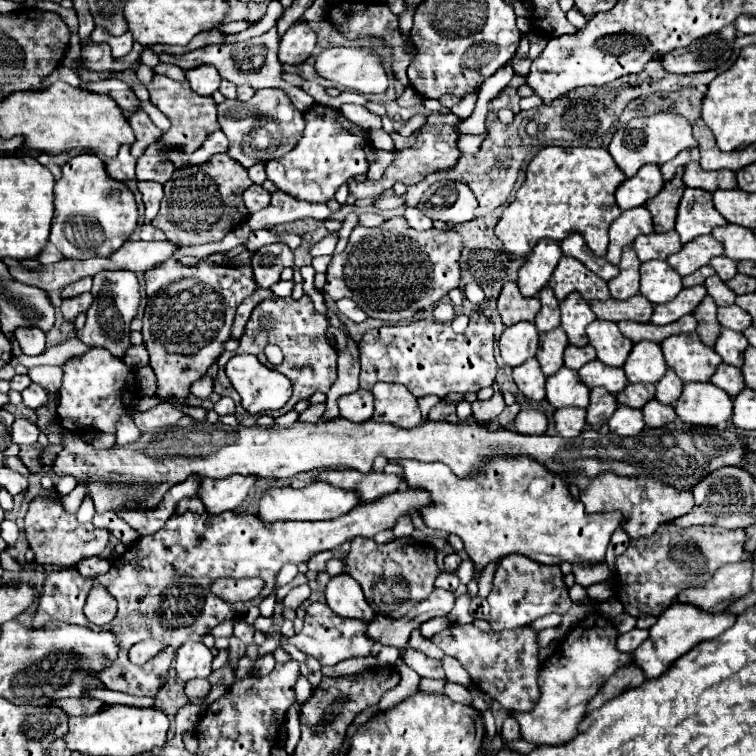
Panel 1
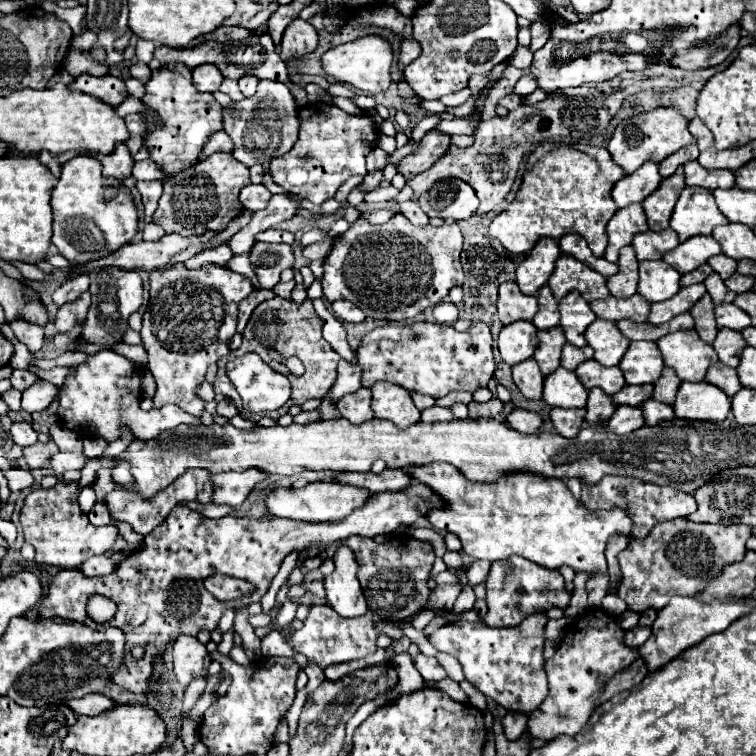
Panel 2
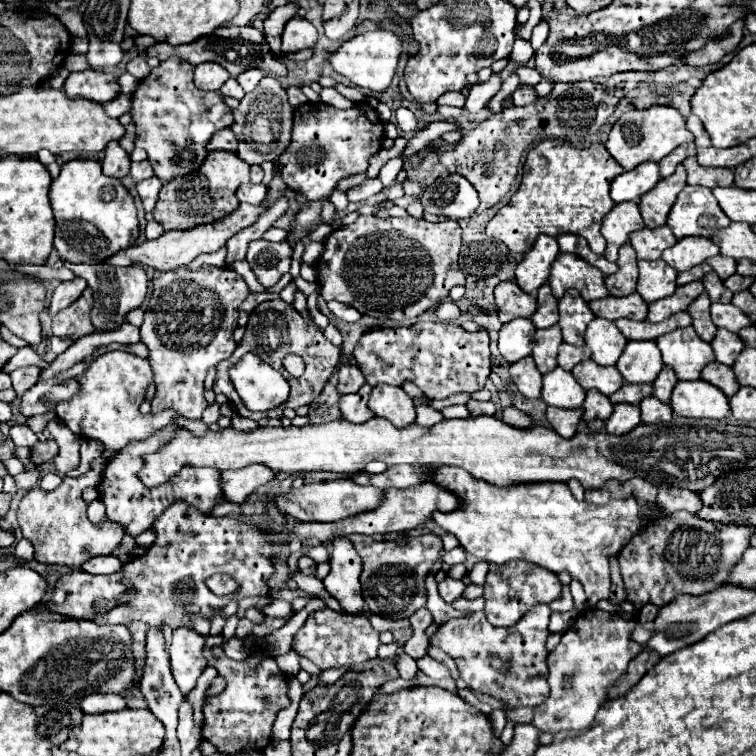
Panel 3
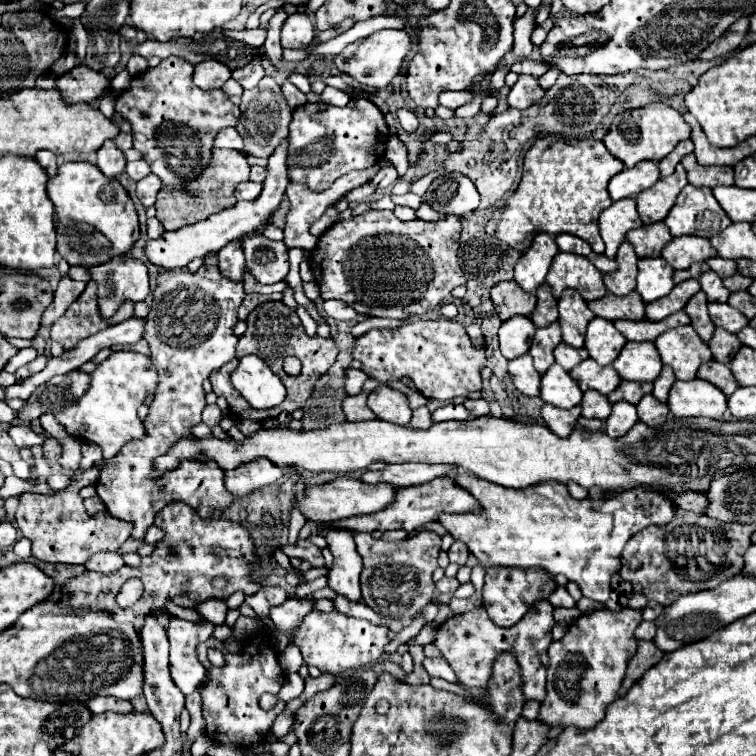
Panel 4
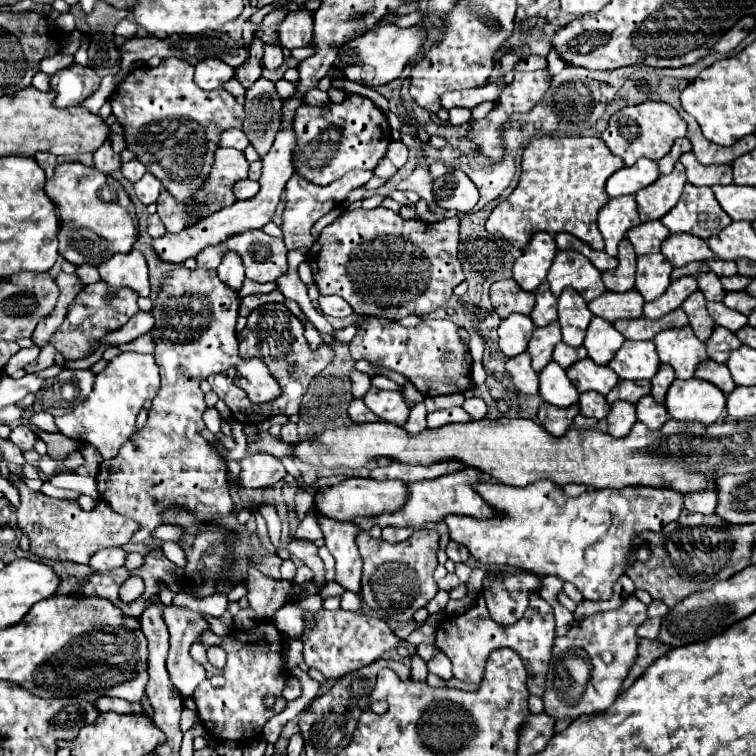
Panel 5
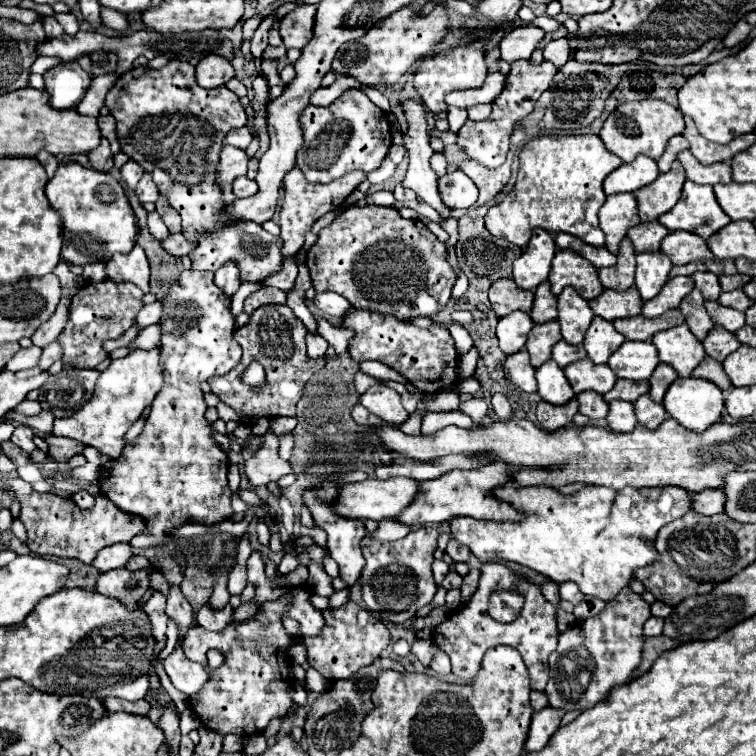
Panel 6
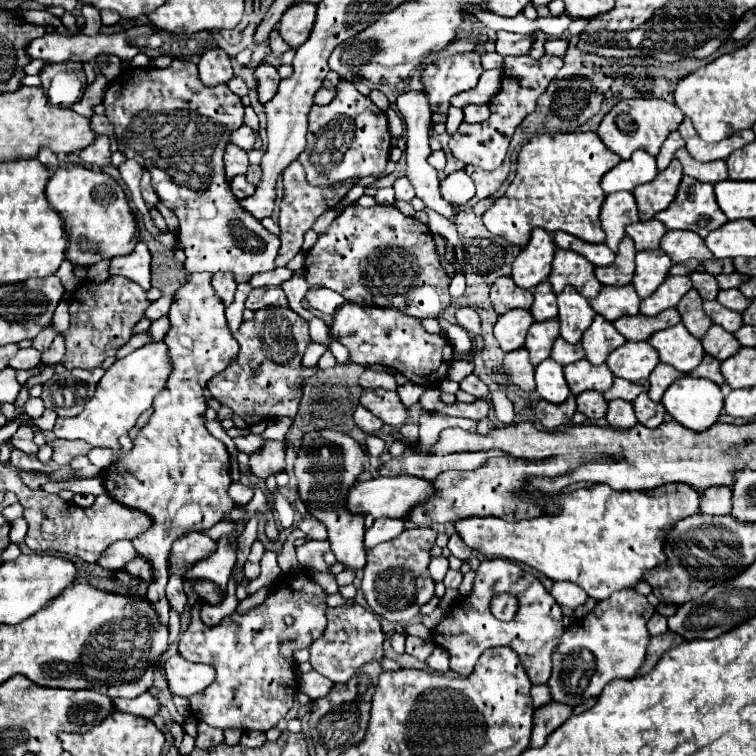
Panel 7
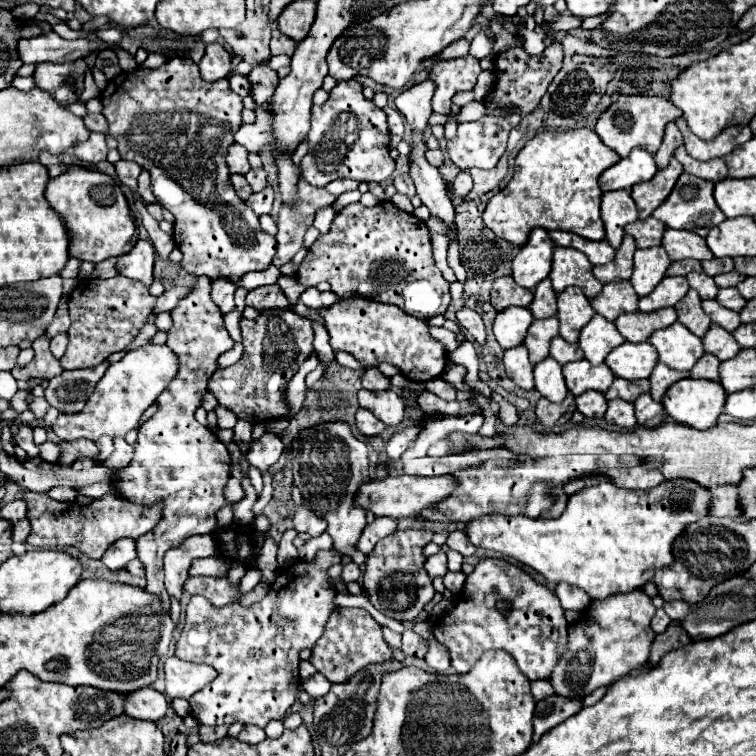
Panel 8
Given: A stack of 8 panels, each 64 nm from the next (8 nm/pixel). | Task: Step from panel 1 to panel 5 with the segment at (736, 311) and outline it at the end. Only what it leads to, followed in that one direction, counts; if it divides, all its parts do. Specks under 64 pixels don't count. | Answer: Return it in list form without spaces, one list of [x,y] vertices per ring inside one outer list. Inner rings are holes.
[[[708,302],[708,314],[712,316],[712,320],[718,324],[718,326],[724,326],[728,328],[730,332],[736,332],[740,330],[742,326],[748,324],[746,316],[740,314],[738,310],[732,310],[732,308],[726,308],[722,302]]]

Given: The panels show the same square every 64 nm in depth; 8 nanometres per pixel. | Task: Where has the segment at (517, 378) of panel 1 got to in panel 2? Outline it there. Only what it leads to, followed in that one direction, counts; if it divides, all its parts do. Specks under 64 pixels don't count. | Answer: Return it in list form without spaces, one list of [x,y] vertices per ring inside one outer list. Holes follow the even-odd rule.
[[[528,358],[516,366],[512,366],[512,378],[514,384],[520,388],[520,392],[528,400],[540,400],[542,398],[542,372],[534,358]]]

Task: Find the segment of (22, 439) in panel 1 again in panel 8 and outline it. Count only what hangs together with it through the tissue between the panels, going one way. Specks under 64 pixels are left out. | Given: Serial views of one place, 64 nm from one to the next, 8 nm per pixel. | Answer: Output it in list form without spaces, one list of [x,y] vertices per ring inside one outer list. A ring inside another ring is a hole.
[[[22,426],[20,432],[18,432],[18,436],[16,436],[16,444],[18,444],[30,458],[36,458],[36,456],[38,456],[38,446],[36,446],[34,440],[32,440],[32,428]]]

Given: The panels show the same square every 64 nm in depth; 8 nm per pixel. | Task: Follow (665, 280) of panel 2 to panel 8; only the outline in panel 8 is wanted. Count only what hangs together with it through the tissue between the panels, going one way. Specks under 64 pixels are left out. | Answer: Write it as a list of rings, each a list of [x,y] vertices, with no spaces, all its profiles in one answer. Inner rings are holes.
[[[662,246],[638,250],[634,254],[634,274],[630,278],[638,296],[648,296],[664,278],[670,258]]]

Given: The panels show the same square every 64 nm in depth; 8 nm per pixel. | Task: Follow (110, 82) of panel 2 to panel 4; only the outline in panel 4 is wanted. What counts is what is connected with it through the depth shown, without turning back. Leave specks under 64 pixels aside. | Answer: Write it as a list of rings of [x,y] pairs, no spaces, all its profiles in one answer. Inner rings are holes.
[[[76,66],[76,68],[72,68],[68,74],[60,76],[56,84],[58,84],[58,90],[62,92],[64,102],[68,102],[68,104],[74,104],[74,102],[92,102],[94,98],[100,98],[106,88],[110,88],[110,80],[104,74],[94,72],[88,66]],[[68,82],[76,82],[78,90],[76,92],[66,92]]]

